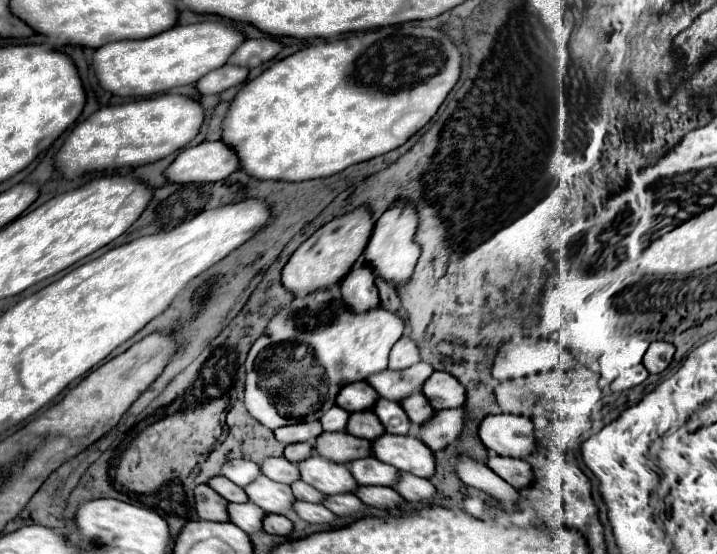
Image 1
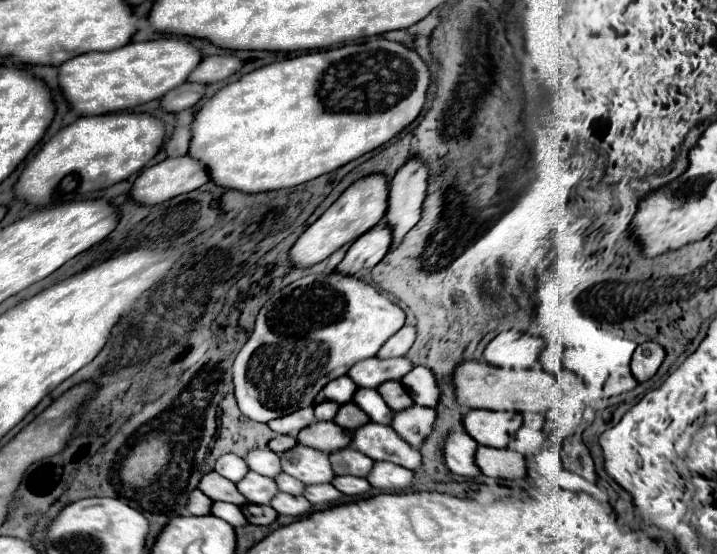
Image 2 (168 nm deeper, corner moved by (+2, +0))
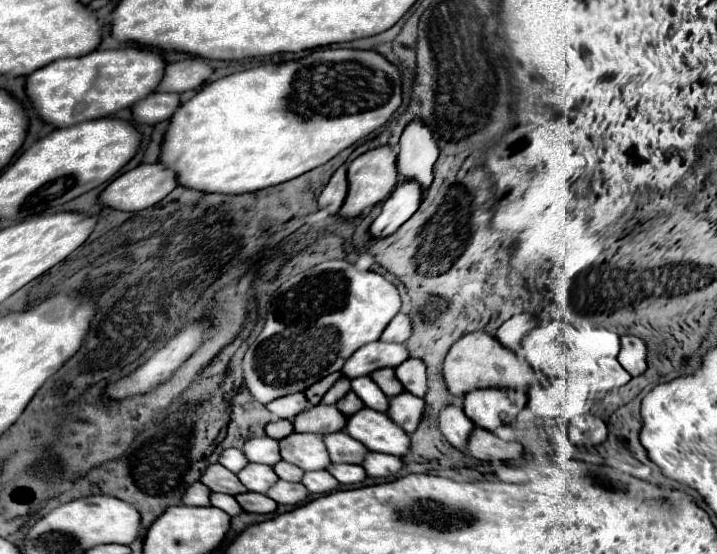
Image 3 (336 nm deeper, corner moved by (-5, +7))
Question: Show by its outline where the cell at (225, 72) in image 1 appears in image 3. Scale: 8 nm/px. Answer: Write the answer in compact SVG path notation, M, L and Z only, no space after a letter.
M155 92L143 98L143 102L137 102L133 106L133 114L137 122L143 124L157 124L161 120L171 118L171 114L181 106L179 94L173 92Z

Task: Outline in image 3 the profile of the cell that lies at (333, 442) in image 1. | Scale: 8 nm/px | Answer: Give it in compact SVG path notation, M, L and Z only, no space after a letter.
M309 406L303 414L295 418L295 432L313 432L313 434L333 434L341 432L347 426L347 418L335 406Z

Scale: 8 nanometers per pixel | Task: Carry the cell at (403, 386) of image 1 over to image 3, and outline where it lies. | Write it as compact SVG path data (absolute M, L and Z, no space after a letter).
M381 340L371 342L363 348L359 348L343 366L343 374L347 378L359 378L359 376L369 376L379 368L397 368L397 360L407 360L409 352L405 344L385 344Z

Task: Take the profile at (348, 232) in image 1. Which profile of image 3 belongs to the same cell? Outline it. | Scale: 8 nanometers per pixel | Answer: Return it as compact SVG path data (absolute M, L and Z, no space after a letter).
M381 146L381 148L375 148L367 154L363 154L363 156L355 158L349 164L349 172L347 172L349 190L347 190L347 198L345 198L343 206L337 212L343 220L353 220L353 218L363 216L363 212L367 208L373 208L375 204L387 200L393 194L393 190L399 182L399 176L397 176L397 170L395 170L395 158L397 158L397 148Z

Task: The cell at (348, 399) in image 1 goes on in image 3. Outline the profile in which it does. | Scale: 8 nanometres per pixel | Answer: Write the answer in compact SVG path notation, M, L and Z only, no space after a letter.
M335 372L335 374L329 374L329 376L325 376L323 380L319 380L319 382L315 382L313 386L309 386L307 388L307 392L305 392L305 396L307 396L307 400L311 402L311 404L319 404L321 402L321 398L325 396L325 392L339 380L339 378L343 378L343 374L341 372Z

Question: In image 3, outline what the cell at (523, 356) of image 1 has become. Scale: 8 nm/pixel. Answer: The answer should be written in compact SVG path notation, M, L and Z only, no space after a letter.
M517 314L517 316L509 318L505 324L499 326L495 338L497 338L505 348L517 352L519 346L521 346L521 342L523 342L523 338L525 338L535 326L539 326L539 322L537 322L537 318L535 318L533 314Z

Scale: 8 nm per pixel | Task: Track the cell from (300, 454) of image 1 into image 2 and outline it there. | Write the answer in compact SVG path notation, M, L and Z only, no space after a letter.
M278 435L278 437L274 437L274 439L268 443L268 447L270 447L274 453L282 453L282 451L286 451L286 449L292 449L294 445L296 445L296 439L290 437L290 435Z

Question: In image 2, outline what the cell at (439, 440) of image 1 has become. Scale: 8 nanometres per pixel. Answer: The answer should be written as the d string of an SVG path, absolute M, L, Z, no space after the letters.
M412 405L408 409L402 409L400 413L392 413L392 429L412 447L418 447L420 441L426 439L426 435L432 431L432 423L436 419L436 411L430 407Z

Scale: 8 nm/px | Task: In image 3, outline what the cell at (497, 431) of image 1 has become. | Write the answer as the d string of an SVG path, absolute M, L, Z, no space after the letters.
M473 390L471 394L465 394L465 414L467 414L467 418L475 426L489 430L489 432L493 432L499 426L511 424L515 420L515 416L525 408L525 404L527 404L527 394L513 392L513 390L509 394L505 394L503 390Z

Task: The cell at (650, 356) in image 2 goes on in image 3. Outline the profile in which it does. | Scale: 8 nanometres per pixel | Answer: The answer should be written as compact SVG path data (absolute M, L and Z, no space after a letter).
M621 336L619 362L631 376L639 376L649 368L647 366L647 352L649 352L647 344L641 338L637 338L637 336Z

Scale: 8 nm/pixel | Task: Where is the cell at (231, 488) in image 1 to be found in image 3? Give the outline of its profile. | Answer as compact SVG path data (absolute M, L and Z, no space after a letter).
M211 464L205 474L201 476L201 482L211 490L211 492L225 492L225 494L243 494L245 488L243 484L239 482L239 478L229 472L225 466L221 464Z

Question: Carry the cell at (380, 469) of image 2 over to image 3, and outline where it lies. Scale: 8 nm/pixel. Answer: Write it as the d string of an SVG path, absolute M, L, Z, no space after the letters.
M367 452L367 458L361 464L371 478L387 478L397 474L403 468L403 460L399 456Z

